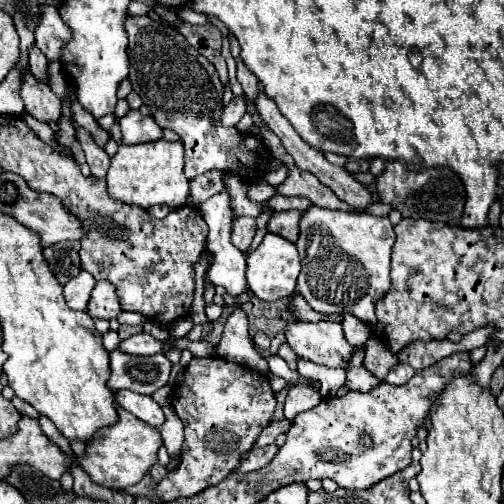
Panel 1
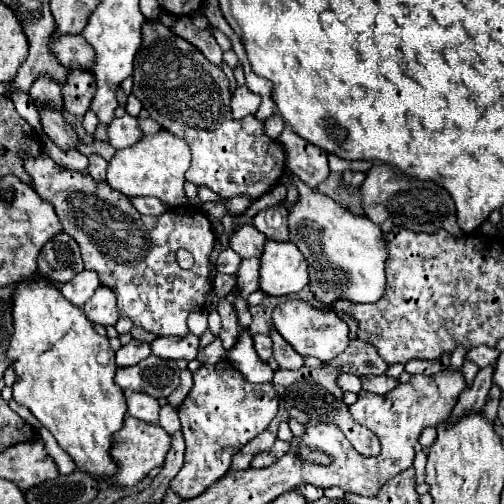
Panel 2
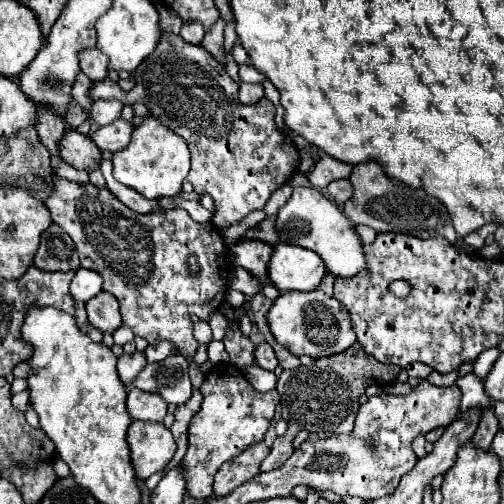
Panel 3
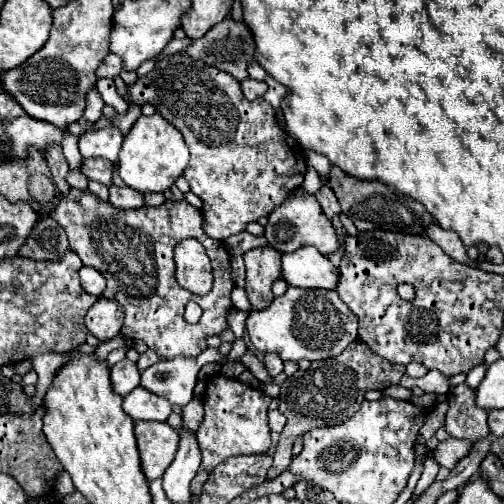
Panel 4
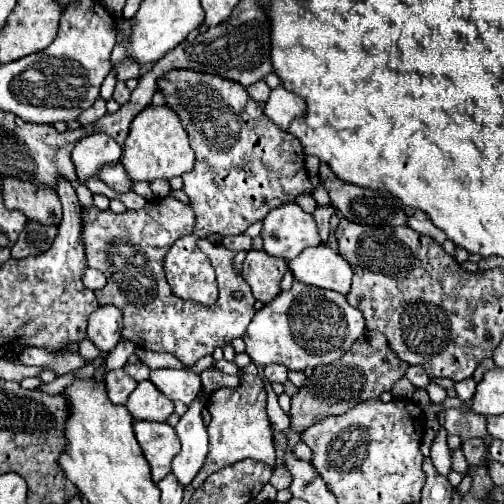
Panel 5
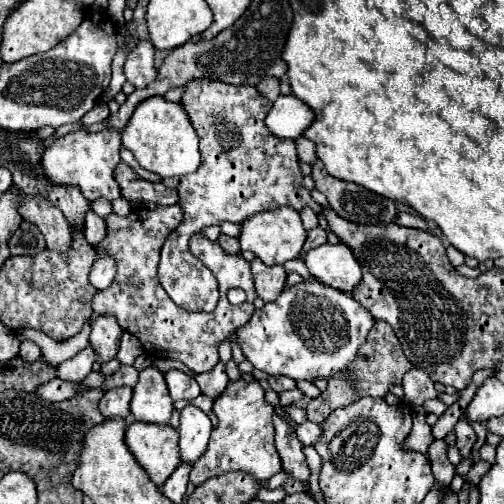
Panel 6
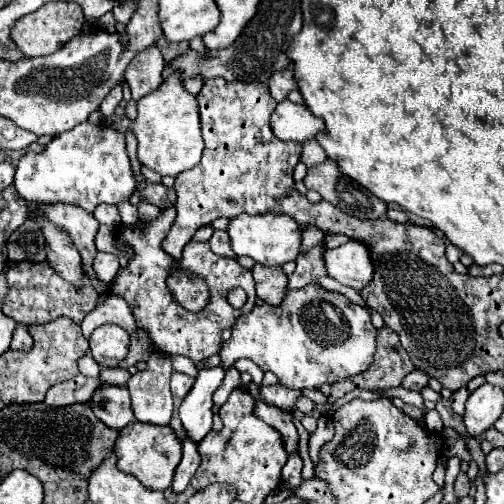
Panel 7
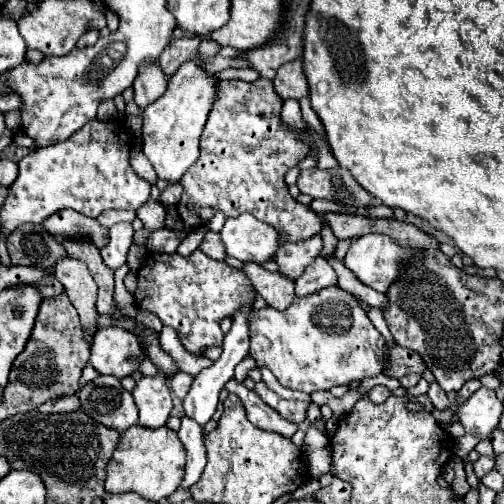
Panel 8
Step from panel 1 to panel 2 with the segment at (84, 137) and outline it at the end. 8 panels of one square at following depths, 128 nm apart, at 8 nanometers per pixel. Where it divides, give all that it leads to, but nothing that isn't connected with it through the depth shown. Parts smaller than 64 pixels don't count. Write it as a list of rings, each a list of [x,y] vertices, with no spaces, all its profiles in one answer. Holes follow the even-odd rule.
[[[90,154],[88,156],[88,172],[90,172],[90,176],[94,178],[94,180],[106,180],[106,166],[108,166],[108,162],[102,158],[102,156],[98,156],[98,154]]]

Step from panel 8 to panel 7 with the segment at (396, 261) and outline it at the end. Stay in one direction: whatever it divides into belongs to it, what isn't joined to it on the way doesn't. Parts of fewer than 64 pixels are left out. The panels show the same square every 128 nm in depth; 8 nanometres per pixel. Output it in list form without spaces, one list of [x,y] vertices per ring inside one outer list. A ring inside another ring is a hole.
[[[346,242],[338,248],[326,250],[322,254],[326,274],[354,290],[364,288],[372,278],[372,262],[368,260],[368,250],[360,242]]]

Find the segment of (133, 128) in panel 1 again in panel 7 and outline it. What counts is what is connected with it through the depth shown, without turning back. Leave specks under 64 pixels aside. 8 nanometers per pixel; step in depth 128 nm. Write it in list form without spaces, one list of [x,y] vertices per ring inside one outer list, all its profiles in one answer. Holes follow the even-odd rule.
[[[84,122],[56,136],[42,152],[26,152],[16,166],[14,186],[18,194],[32,204],[68,202],[94,212],[98,204],[128,200],[136,188],[136,180],[132,176],[124,136],[108,126]]]

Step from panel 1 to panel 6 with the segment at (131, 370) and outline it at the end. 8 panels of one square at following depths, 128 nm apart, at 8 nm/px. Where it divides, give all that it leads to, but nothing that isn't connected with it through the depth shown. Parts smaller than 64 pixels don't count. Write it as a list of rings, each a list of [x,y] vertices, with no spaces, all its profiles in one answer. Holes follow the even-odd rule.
[[[180,370],[164,372],[164,380],[166,380],[166,386],[168,386],[168,392],[170,392],[172,400],[192,402],[200,394],[198,382],[192,376],[188,376],[188,374],[180,372]]]

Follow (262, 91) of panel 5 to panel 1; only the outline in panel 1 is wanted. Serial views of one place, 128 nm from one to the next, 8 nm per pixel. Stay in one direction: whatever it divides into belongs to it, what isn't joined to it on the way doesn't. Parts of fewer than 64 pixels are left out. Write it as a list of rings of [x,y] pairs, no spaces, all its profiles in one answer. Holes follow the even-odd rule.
[[[244,96],[232,98],[232,102],[224,108],[224,114],[222,114],[222,118],[220,118],[220,124],[224,124],[224,126],[236,126],[244,114],[246,114]]]

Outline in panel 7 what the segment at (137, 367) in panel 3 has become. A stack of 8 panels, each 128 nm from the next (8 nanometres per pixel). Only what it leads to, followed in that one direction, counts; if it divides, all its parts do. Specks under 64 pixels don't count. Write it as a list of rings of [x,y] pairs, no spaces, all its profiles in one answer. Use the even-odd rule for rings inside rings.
[[[126,386],[100,388],[100,392],[96,392],[90,402],[94,414],[114,430],[122,430],[126,424],[136,420],[130,408],[130,396]]]

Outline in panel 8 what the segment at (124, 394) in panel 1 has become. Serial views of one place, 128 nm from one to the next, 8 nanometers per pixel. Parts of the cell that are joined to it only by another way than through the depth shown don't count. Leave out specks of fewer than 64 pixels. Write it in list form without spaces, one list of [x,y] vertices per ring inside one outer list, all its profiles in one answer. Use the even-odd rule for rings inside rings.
[[[156,370],[154,376],[142,376],[132,390],[134,404],[138,408],[138,422],[148,428],[160,428],[166,424],[172,412],[172,396],[166,384],[166,374]]]

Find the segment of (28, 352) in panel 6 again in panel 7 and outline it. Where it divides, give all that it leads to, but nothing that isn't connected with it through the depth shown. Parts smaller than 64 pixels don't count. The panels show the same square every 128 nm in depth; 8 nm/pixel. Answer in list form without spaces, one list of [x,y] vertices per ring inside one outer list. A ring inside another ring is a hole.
[[[18,324],[14,330],[14,338],[12,338],[12,350],[30,350],[32,348],[32,336],[28,334],[28,328],[24,328],[24,324]]]

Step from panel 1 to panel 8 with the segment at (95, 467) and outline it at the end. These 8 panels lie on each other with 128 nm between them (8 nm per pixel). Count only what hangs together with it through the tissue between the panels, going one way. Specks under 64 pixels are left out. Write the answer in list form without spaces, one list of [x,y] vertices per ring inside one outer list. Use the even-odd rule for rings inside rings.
[[[140,424],[130,426],[124,434],[120,434],[116,452],[112,454],[106,472],[106,492],[122,494],[122,492],[138,492],[142,498],[158,502],[168,498],[184,478],[184,446],[174,430],[168,426],[162,428],[144,428]]]

